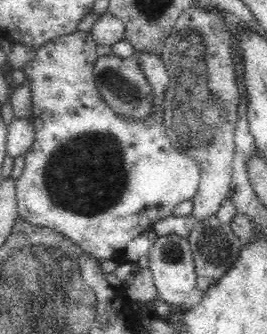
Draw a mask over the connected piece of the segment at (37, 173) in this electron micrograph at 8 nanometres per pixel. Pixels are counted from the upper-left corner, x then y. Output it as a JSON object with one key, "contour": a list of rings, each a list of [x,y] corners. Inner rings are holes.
{"contour":[[[74,30],[71,34],[63,34],[53,40],[49,40],[38,48],[35,58],[30,60],[23,68],[23,72],[26,74],[26,78],[30,78],[30,87],[33,94],[33,107],[32,115],[28,118],[35,127],[36,135],[33,141],[31,150],[24,154],[25,166],[23,174],[16,179],[16,197],[19,217],[23,217],[27,222],[33,223],[35,226],[47,227],[52,231],[61,233],[66,236],[71,242],[74,242],[83,253],[87,253],[95,258],[101,260],[113,259],[115,253],[120,252],[126,248],[126,244],[133,240],[136,236],[139,236],[141,232],[145,232],[151,227],[157,220],[164,219],[173,212],[173,208],[185,200],[192,200],[193,196],[198,189],[200,180],[200,168],[199,165],[190,156],[180,154],[173,148],[172,142],[166,133],[166,128],[163,120],[163,110],[166,101],[166,88],[169,84],[170,78],[168,75],[167,67],[163,62],[161,55],[153,54],[148,50],[141,50],[141,52],[134,55],[139,67],[141,67],[141,73],[145,75],[151,91],[153,91],[153,112],[143,120],[135,120],[134,118],[127,118],[117,114],[107,102],[101,97],[101,93],[98,91],[96,82],[94,80],[93,65],[97,59],[96,42],[90,32],[81,32],[81,30]]]}

